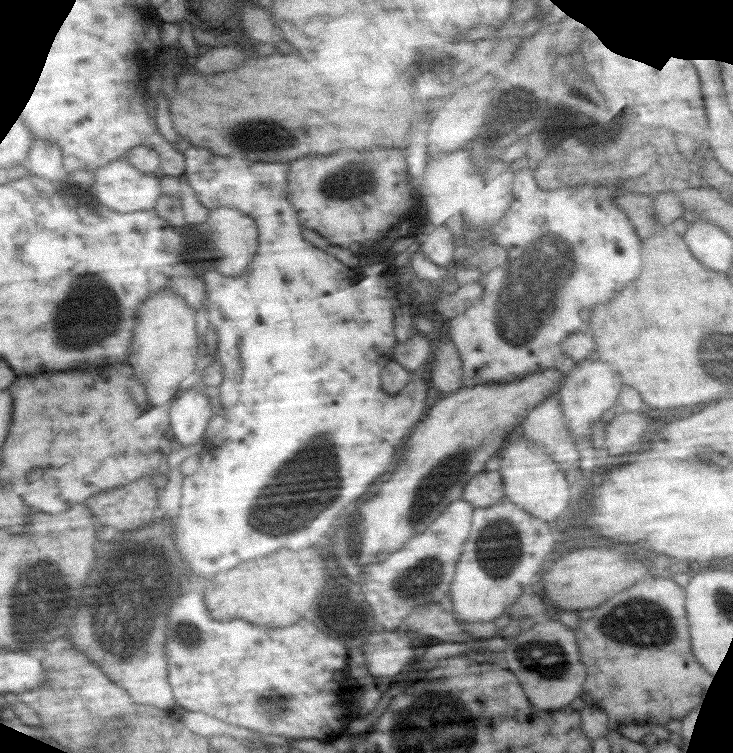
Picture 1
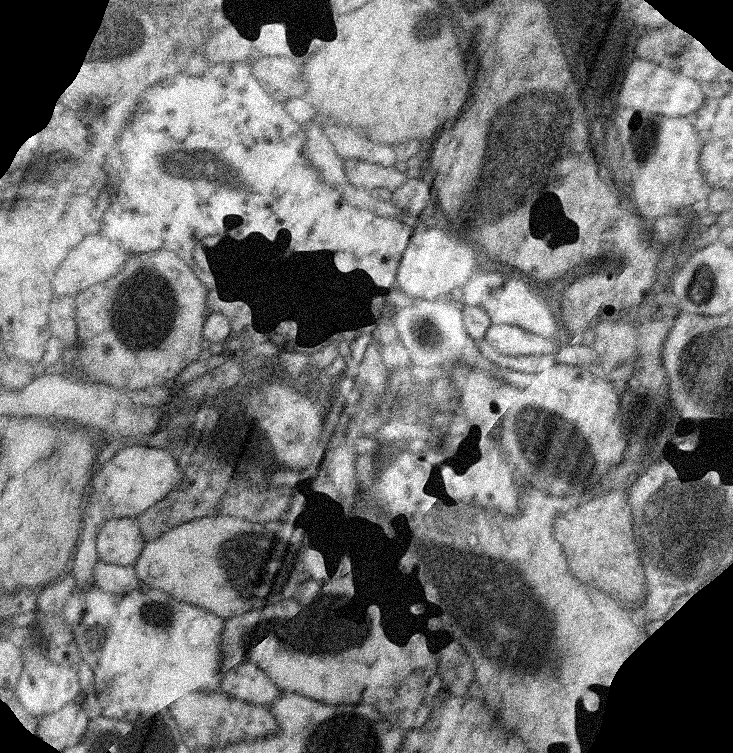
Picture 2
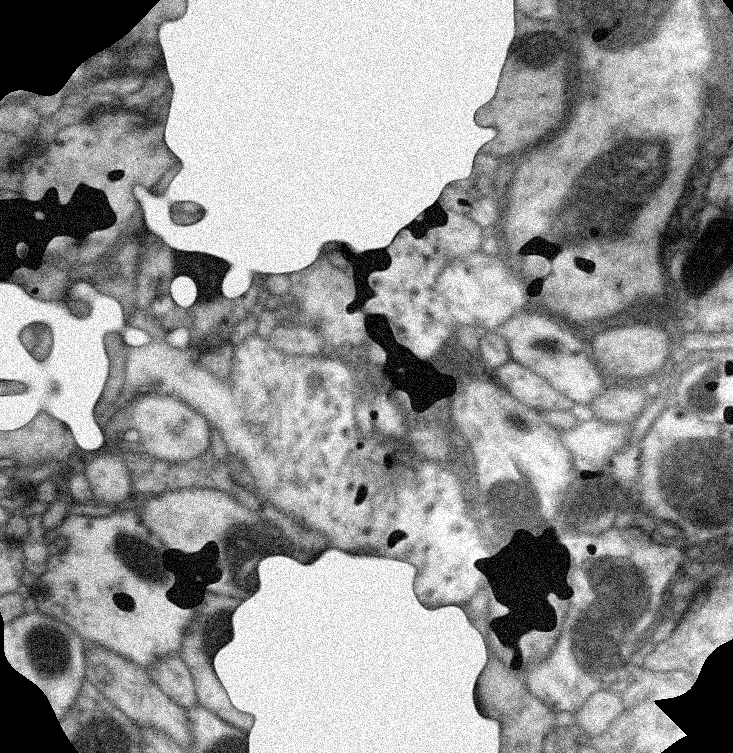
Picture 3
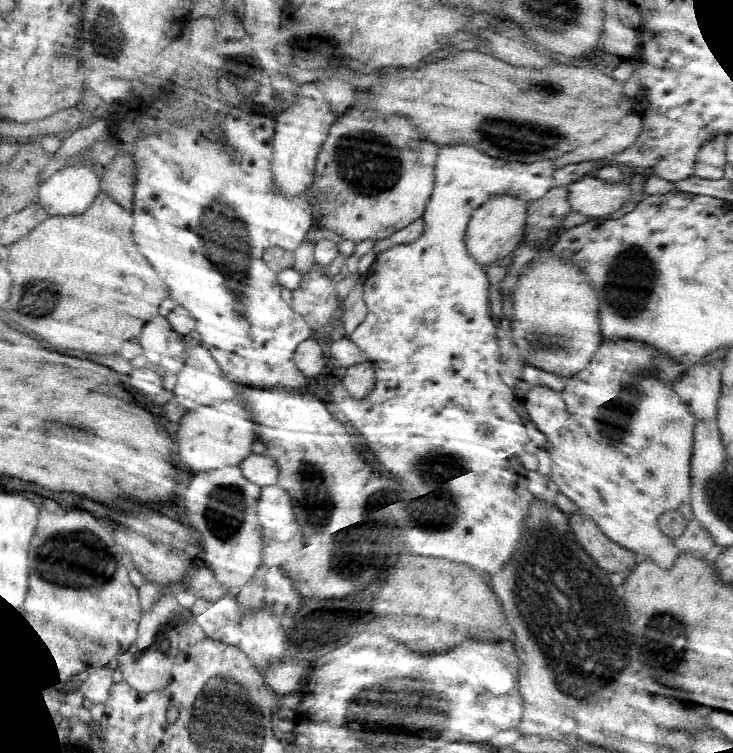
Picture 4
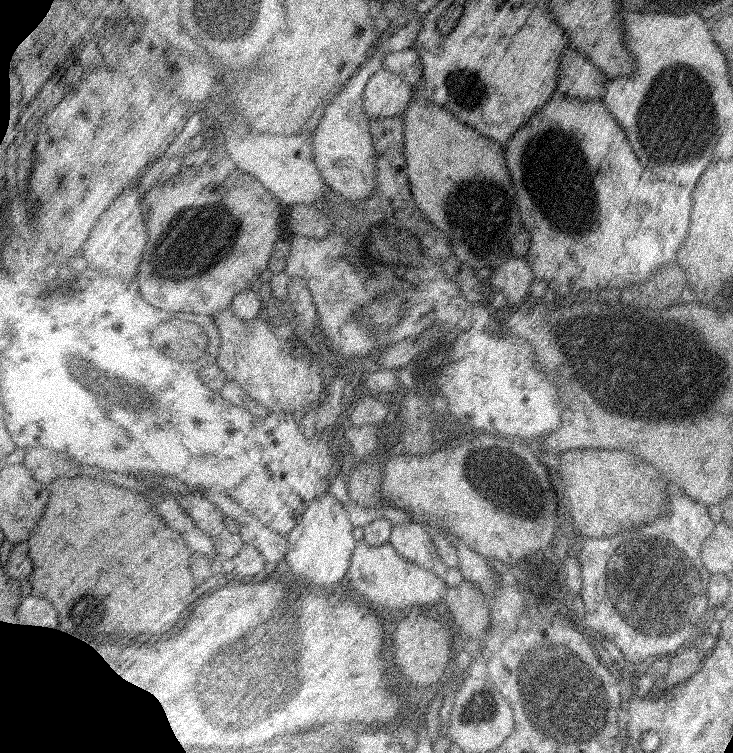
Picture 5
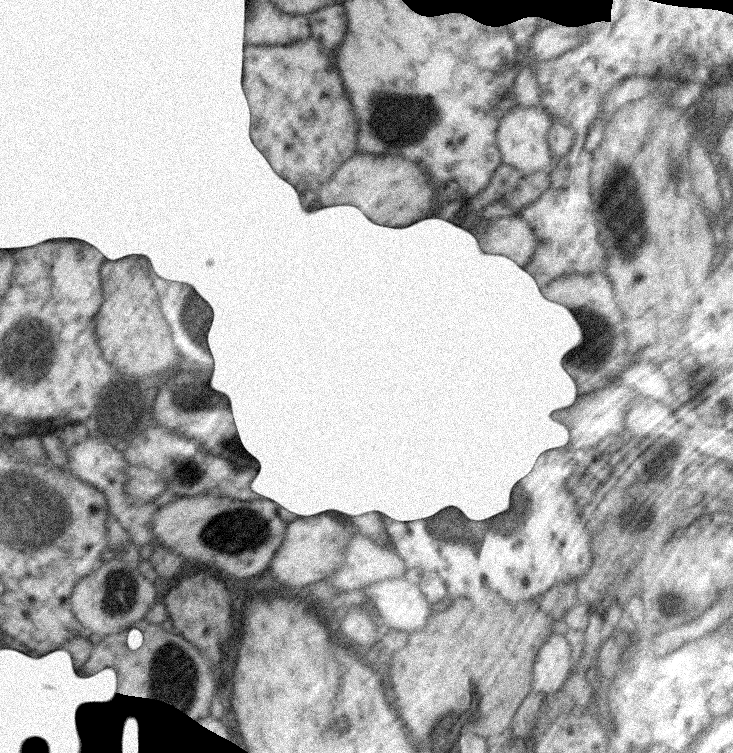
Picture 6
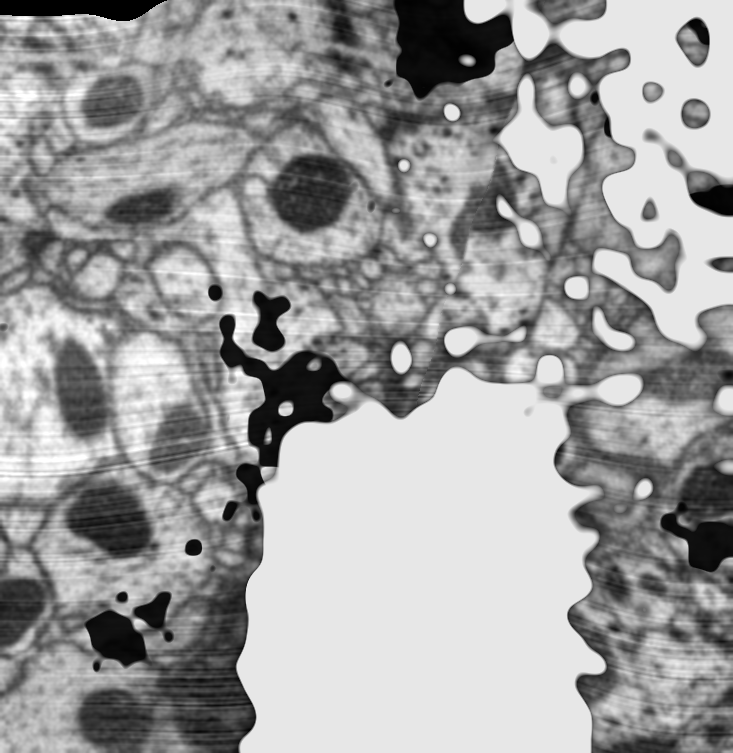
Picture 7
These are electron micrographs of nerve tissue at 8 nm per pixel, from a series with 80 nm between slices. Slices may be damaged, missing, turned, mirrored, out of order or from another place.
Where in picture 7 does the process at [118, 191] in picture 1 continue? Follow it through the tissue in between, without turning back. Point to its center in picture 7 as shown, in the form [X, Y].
[98, 278]

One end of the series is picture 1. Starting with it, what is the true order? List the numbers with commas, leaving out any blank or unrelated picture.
1, 6, 4, 7, 3, 5, 2

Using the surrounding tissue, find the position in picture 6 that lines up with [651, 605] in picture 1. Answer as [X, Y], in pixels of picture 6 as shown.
[187, 684]

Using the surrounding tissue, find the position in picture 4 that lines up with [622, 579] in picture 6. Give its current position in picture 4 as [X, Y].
[135, 102]

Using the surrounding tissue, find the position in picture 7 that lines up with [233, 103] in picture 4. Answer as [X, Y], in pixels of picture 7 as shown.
[425, 121]

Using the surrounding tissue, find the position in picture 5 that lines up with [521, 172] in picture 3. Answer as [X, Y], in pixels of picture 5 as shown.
[212, 603]

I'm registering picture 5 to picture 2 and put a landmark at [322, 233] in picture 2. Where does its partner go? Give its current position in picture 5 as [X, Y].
[236, 453]

